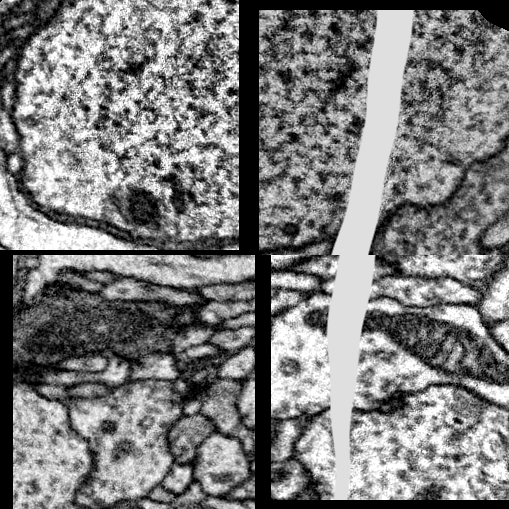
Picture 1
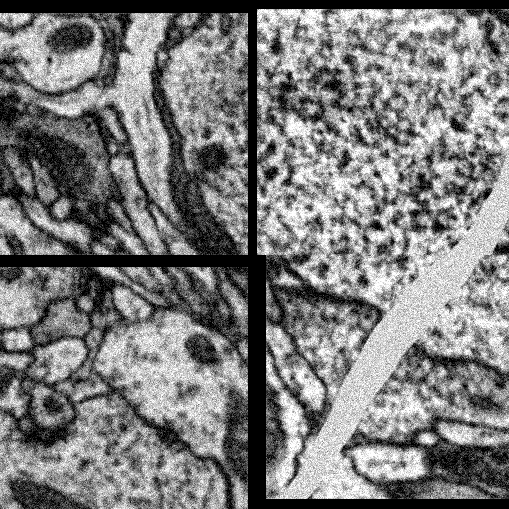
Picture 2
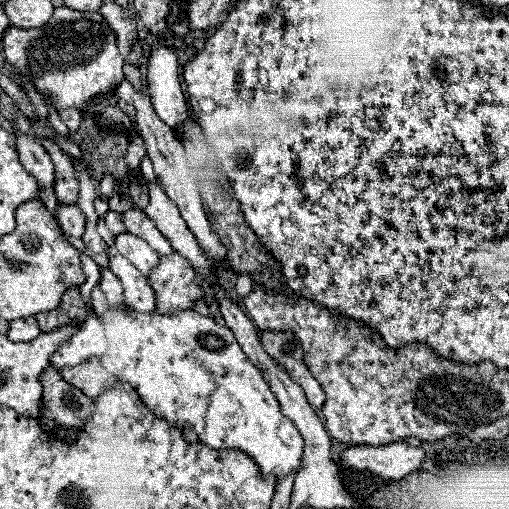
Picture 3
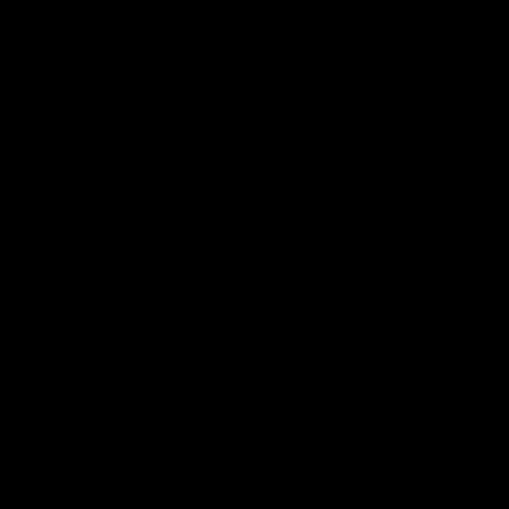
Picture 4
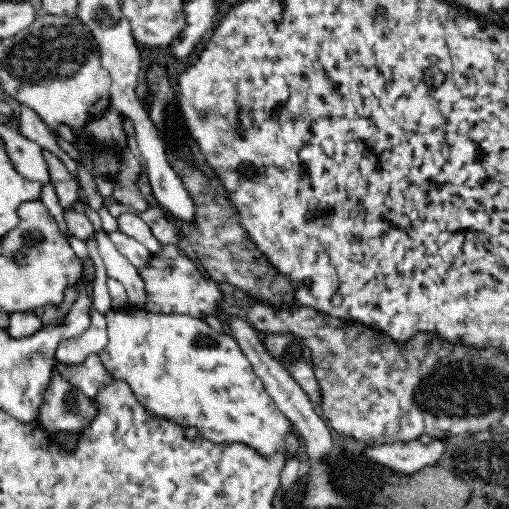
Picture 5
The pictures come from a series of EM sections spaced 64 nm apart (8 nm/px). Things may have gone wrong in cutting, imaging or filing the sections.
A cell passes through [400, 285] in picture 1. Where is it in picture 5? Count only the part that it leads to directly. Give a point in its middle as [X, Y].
[288, 349]

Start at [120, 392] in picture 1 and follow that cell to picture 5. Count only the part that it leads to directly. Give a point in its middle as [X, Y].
[29, 268]

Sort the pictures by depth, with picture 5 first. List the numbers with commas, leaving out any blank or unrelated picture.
5, 3, 2, 1

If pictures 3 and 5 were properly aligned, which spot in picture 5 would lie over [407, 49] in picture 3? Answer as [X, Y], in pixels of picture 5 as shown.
[404, 55]

